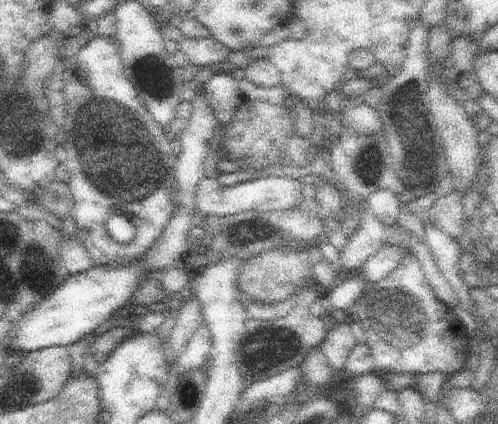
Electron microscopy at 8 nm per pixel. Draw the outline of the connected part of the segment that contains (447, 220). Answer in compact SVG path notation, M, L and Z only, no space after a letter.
M452 191L446 197L434 197L434 205L424 213L424 217L452 239L466 231L466 211L458 191Z

